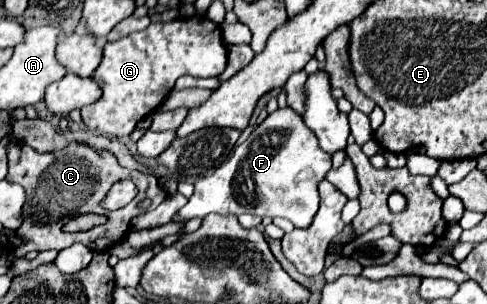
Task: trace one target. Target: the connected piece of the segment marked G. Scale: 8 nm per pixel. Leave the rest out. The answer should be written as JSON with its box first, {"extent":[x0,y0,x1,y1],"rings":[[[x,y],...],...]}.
{"extent":[81,16,227,138],"rings":[[[191,16],[191,18],[177,18],[167,24],[151,24],[147,30],[135,32],[119,42],[105,44],[103,60],[99,68],[93,72],[93,80],[101,86],[103,96],[93,106],[85,106],[81,110],[83,122],[93,134],[101,134],[101,136],[107,134],[115,138],[129,136],[141,118],[145,118],[147,114],[155,112],[157,106],[161,106],[161,102],[167,98],[167,94],[171,92],[179,76],[191,74],[201,78],[207,78],[207,76],[213,78],[213,76],[219,76],[225,70],[225,66],[227,66],[227,48],[221,36],[221,26],[211,22],[209,18]]]}

